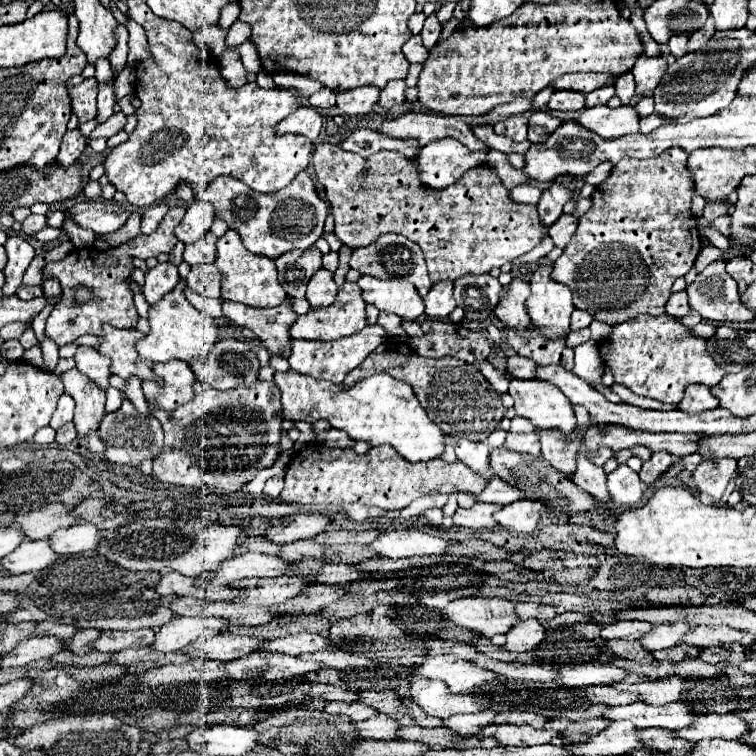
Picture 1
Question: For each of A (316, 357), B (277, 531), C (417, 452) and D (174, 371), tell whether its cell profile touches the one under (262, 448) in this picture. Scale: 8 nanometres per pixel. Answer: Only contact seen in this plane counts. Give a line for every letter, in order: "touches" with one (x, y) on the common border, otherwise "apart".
A: apart
B: apart
C: touches (280, 398)
D: touches (176, 406)

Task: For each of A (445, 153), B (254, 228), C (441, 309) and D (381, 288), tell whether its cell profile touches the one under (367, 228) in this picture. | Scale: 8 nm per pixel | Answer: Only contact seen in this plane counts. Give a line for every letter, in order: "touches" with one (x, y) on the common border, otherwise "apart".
A: touches (446, 186)
B: touches (325, 201)
C: touches (443, 279)
D: apart

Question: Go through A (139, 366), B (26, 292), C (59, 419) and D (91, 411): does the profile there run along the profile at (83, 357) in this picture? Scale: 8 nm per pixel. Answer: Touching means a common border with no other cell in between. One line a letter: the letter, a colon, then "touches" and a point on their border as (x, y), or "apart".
A: touches (105, 356)
B: apart
C: apart
D: touches (90, 378)

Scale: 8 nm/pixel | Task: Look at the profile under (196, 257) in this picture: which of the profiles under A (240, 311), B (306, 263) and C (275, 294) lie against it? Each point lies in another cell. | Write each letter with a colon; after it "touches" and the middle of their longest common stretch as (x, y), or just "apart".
A: apart
B: apart
C: touches (216, 250)

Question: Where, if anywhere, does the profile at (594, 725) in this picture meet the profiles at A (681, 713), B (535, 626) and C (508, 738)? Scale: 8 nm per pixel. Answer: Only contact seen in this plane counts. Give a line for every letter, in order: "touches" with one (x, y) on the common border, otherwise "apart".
A: touches (608, 718)
B: apart
C: touches (553, 730)

